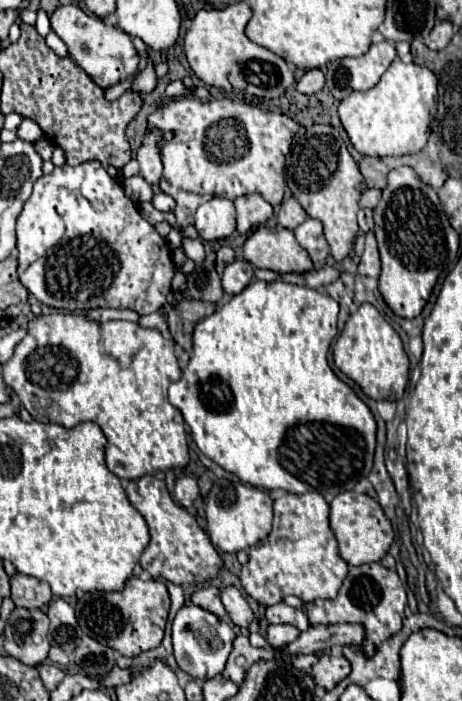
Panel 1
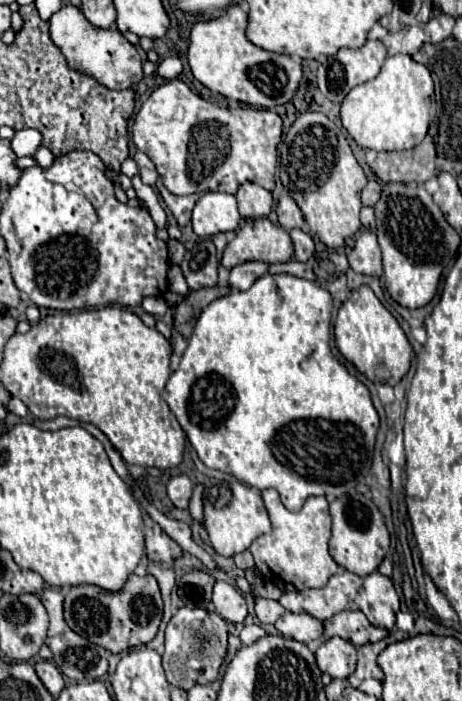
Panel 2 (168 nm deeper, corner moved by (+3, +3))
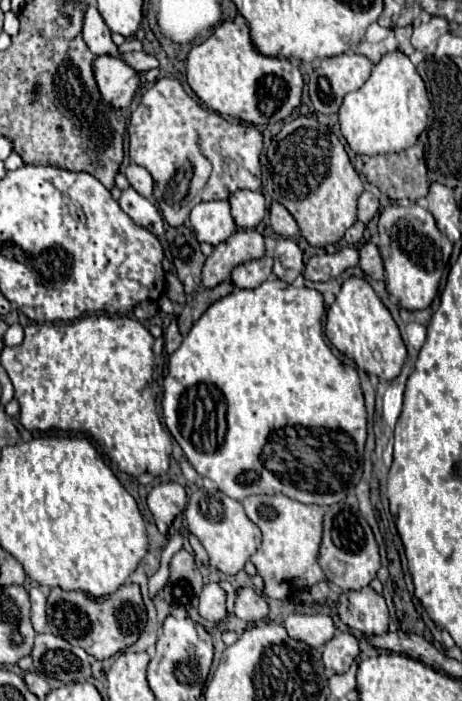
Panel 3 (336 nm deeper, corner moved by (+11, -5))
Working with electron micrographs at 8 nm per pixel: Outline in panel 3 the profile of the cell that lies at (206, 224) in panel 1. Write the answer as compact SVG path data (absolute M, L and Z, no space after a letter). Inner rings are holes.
M202 201L190 213L192 231L198 241L206 241L212 247L226 241L234 231L236 223L230 215L228 201Z

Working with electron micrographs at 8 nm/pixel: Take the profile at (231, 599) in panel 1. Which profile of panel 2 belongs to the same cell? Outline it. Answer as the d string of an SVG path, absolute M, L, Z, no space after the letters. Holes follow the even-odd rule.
M216 581L212 603L216 607L216 613L230 623L244 623L248 615L244 597L234 589L234 585L226 581Z

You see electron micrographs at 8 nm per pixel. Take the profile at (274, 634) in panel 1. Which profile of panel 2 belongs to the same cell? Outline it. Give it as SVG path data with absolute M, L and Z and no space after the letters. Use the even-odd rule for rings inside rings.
M286 613L274 623L276 631L284 637L296 641L318 641L322 637L322 621L314 619L308 613Z

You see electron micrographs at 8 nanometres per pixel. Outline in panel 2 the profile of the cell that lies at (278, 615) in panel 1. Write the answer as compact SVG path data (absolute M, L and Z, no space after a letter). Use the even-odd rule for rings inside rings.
M258 599L256 601L256 617L262 623L276 623L276 619L280 619L280 615L284 615L286 609L272 599Z

